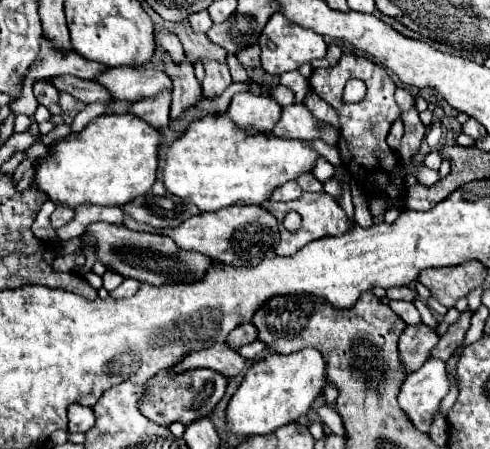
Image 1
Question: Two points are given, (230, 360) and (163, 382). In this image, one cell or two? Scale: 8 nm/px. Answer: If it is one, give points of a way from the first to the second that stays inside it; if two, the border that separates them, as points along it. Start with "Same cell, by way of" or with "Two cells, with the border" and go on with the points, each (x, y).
Two cells, with the border (170, 370), (178, 374), (193, 371), (194, 369), (206, 368), (217, 371), (230, 379)

